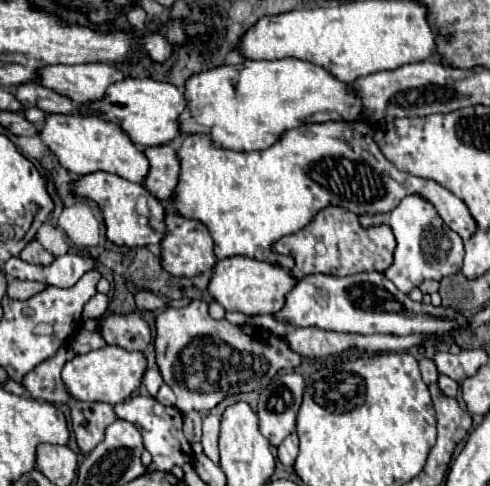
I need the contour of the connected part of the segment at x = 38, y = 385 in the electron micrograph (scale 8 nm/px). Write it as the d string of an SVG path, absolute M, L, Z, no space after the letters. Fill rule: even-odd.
M59 348L55 356L47 358L47 362L41 362L39 366L35 366L35 370L31 370L31 374L27 374L27 378L23 378L23 386L35 400L51 402L57 406L69 404L71 394L69 394L65 382L61 380L61 370L63 370L65 362L75 356L77 356L75 352L63 352Z

